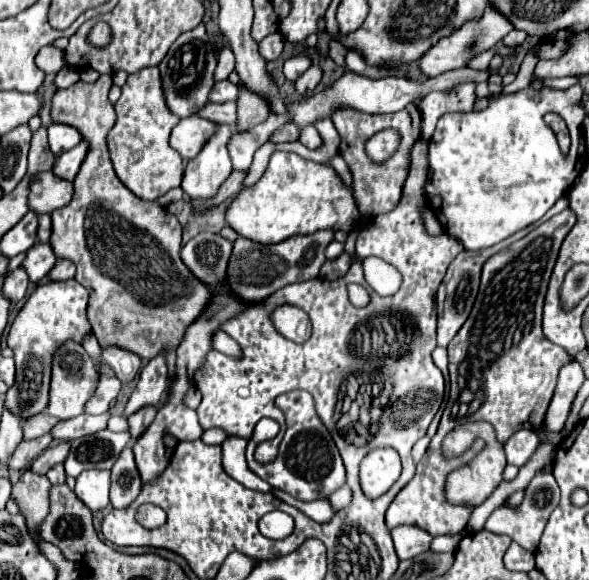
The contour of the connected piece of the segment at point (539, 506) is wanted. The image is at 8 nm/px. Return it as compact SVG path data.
M537 472L535 478L529 482L529 486L525 488L525 500L519 504L519 508L509 510L509 508L497 508L489 520L485 522L485 528L489 532L497 532L497 534L507 534L511 536L519 546L523 546L525 550L535 550L539 546L539 538L543 534L543 528L549 520L549 514L557 508L559 504L559 486L553 478L553 474L545 474L545 472Z

